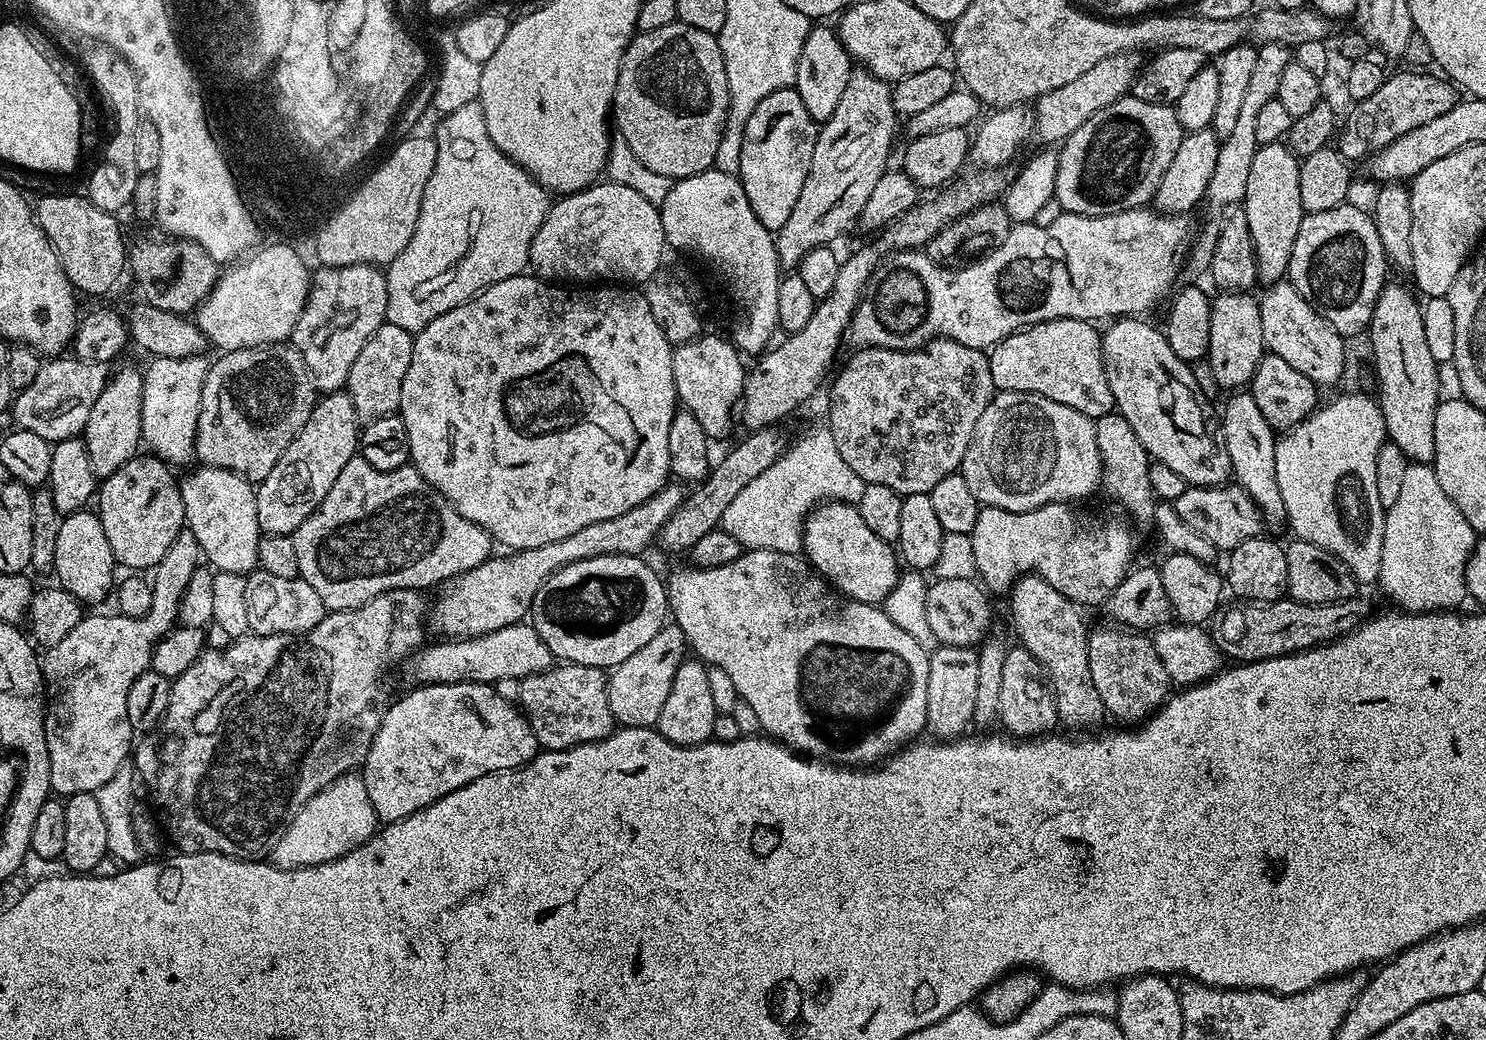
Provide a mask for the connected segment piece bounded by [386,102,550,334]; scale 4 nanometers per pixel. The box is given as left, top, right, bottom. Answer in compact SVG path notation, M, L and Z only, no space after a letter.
M475 102L461 106L458 110L447 113L441 120L444 121L437 126L436 132L434 131L434 139L436 141L434 170L430 174L430 178L426 182L426 190L422 194L422 206L418 214L418 222L414 226L414 234L410 238L410 242L406 242L406 250L402 250L402 254L398 254L398 258L394 258L394 262L387 265L386 268L388 277L387 323L394 326L402 326L402 330L413 334L419 332L420 329L426 327L430 322L434 322L434 318L438 318L438 314L446 314L446 310L454 310L454 306L466 302L472 296L477 296L486 286L490 286L494 282L502 282L502 278L521 275L529 267L528 247L530 242L534 234L538 232L538 226L542 226L542 222L546 218L550 207L550 193L548 189L543 188L541 184L533 180L525 168L509 160L506 154L502 154L502 150L498 150L498 146L494 146L494 142L486 130L484 112L481 110L479 103Z

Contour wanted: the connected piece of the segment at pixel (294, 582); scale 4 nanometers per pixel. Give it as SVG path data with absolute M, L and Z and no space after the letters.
M256 570L247 577L245 584L248 631L257 636L297 636L299 632L308 632L318 626L318 622L322 622L326 614L322 598L314 594L314 586L302 579L278 578L275 574Z

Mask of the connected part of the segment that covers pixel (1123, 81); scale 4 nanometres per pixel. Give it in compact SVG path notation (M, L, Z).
M1119 52L1116 56L1102 58L1102 62L1086 70L1086 74L1074 78L1074 82L1066 82L1066 86L1058 86L1058 90L1050 90L1040 97L1034 104L1035 135L1040 135L1045 145L1059 145L1071 132L1078 130L1086 118L1098 114L1098 110L1106 110L1106 106L1129 95L1136 81L1136 73L1142 67L1142 60L1138 57L1136 52Z

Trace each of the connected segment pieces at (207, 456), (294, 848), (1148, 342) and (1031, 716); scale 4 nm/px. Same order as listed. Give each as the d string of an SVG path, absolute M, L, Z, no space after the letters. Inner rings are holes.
M281 342L279 344L266 344L262 348L243 348L242 350L234 350L233 352L225 352L217 355L217 360L211 361L208 373L204 379L202 386L202 406L198 414L198 426L196 427L196 454L195 459L199 461L203 467L221 468L222 470L236 472L251 482L259 482L266 478L266 474L270 474L270 470L274 470L274 462L278 462L278 458L282 458L282 450L286 450L286 446L290 446L290 442L302 430L302 426L306 426L306 418L310 418L310 410L314 410L318 393L312 384L310 374L304 365L304 359L301 358L299 350L293 348L291 343Z
M345 774L339 776L333 784L328 784L314 798L298 810L295 818L288 823L288 829L284 832L282 839L276 843L276 847L270 853L271 863L277 868L305 868L315 864L325 864L331 860L337 860L347 852L353 852L358 846L362 846L368 839L375 836L378 831L376 811L366 794L366 786L363 779L356 774Z
M1137 317L1115 319L1111 323L1113 325L1101 335L1104 369L1107 372L1107 381L1110 382L1111 393L1114 394L1115 409L1133 427L1149 457L1153 461L1169 466L1186 481L1187 485L1212 487L1227 483L1231 477L1229 454L1221 444L1218 435L1220 426L1210 408L1209 398L1198 387L1189 363L1174 354L1167 335L1161 329L1159 331L1142 320L1145 319Z
M1009 647L1002 667L1002 687L999 691L999 727L1004 727L1016 738L1044 738L1052 727L1057 727L1056 702L1044 675L1044 667L1025 648Z

